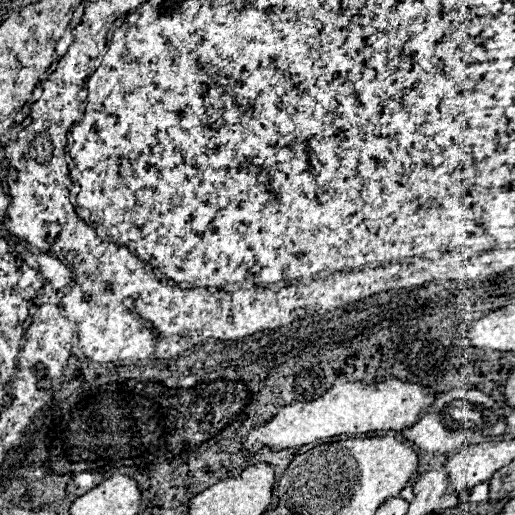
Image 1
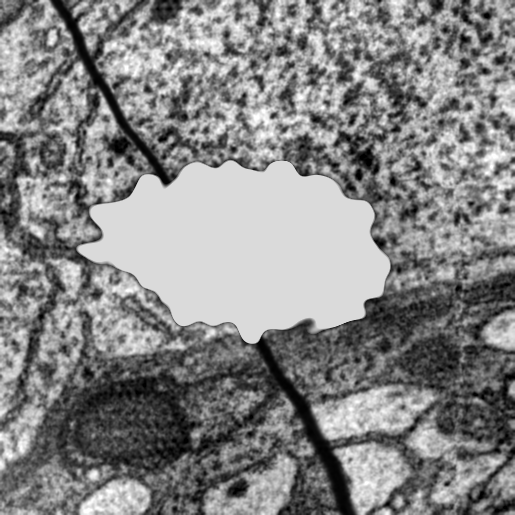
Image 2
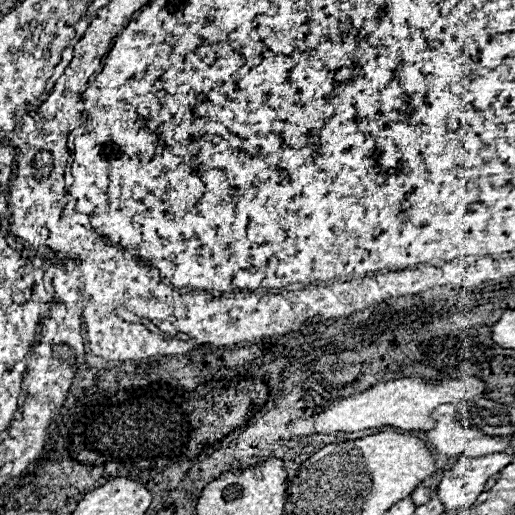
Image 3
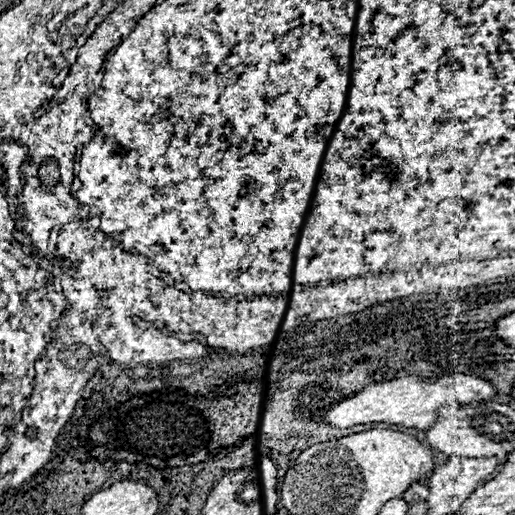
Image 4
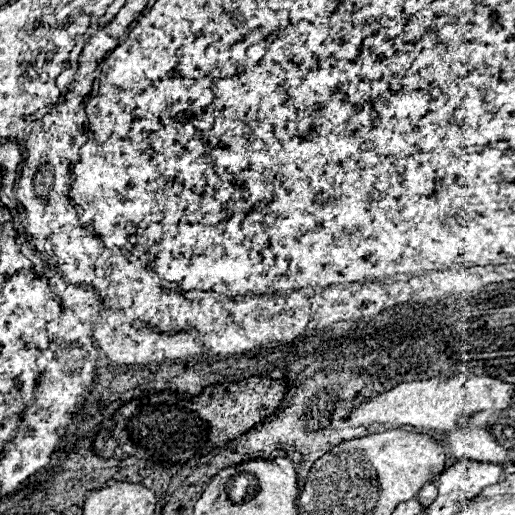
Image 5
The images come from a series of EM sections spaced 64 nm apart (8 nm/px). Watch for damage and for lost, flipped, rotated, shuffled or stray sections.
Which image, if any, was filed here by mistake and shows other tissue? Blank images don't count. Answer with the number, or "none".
none

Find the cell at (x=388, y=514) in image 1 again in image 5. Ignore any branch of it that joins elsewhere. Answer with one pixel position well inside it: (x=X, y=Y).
(x=407, y=513)

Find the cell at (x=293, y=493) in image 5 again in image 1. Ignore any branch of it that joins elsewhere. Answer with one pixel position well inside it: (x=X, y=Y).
(x=239, y=502)

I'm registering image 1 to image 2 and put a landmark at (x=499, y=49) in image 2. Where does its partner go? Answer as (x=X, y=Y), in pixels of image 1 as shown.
(x=504, y=46)

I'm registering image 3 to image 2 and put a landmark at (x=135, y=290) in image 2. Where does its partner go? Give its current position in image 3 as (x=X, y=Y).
(x=128, y=294)

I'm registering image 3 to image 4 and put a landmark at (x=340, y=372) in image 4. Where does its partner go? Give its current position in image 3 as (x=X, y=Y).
(x=350, y=374)

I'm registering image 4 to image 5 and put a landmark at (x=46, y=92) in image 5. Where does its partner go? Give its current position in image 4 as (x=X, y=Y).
(x=48, y=92)

